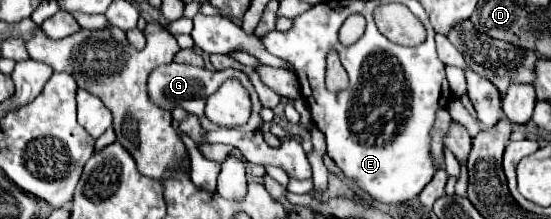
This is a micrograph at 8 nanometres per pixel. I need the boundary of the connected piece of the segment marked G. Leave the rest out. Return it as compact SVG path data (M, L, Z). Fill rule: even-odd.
M170 63L166 67L156 67L152 73L150 73L150 79L148 79L148 93L152 97L152 101L164 109L174 109L174 107L182 107L186 109L188 113L194 113L200 121L202 121L202 127L208 129L208 125L212 125L212 121L204 115L204 107L206 107L206 101L208 97L228 79L228 77L236 77L248 91L250 91L250 97L252 97L252 119L246 123L246 131L256 131L260 129L262 125L262 117L260 117L260 101L258 101L258 95L248 79L246 73L242 71L236 71L236 69L226 69L226 71L208 71L208 69L200 69L200 67L192 67L192 65L180 65L180 63Z

